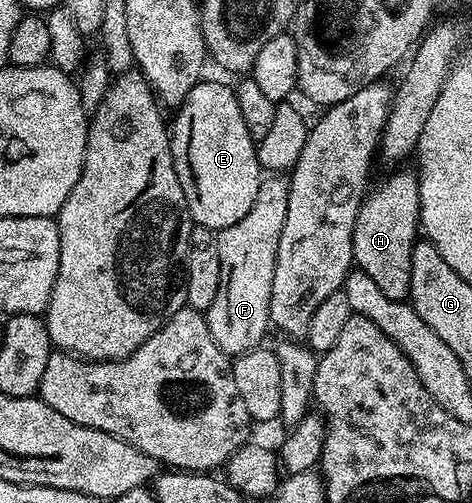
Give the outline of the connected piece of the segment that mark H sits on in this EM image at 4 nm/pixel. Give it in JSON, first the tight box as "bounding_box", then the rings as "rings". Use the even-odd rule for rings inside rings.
{"bounding_box":[352,168,420,300],"rings":[[[398,168],[395,174],[390,174],[378,187],[371,189],[363,197],[362,206],[358,209],[356,224],[352,232],[352,252],[354,266],[363,270],[368,280],[374,281],[376,288],[384,292],[392,300],[406,300],[410,297],[412,284],[412,248],[420,238],[420,188],[418,176],[413,169]]]}

